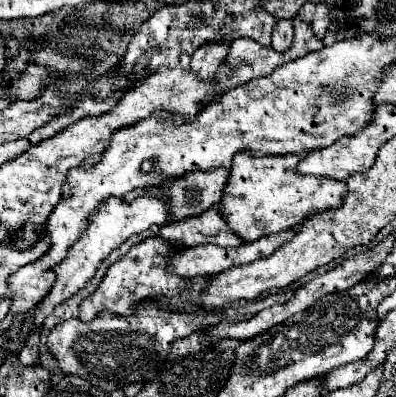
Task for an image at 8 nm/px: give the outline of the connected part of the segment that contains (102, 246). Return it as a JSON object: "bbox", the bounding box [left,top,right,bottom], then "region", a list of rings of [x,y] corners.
{"bbox":[33,195,169,329],"region":[[[143,195],[143,197],[135,199],[133,203],[123,203],[121,199],[107,199],[105,203],[101,203],[99,211],[91,219],[87,231],[71,247],[67,257],[53,267],[53,273],[57,275],[57,279],[55,279],[51,291],[35,307],[33,329],[41,327],[43,321],[53,313],[53,309],[57,305],[61,305],[63,301],[73,297],[79,289],[83,289],[93,279],[95,271],[99,269],[99,265],[105,261],[105,257],[113,249],[121,247],[121,243],[125,243],[131,235],[139,235],[139,233],[147,231],[149,227],[163,227],[165,223],[169,223],[169,211],[167,211],[167,203],[163,203],[163,199],[155,199],[155,197],[145,197]]]}

